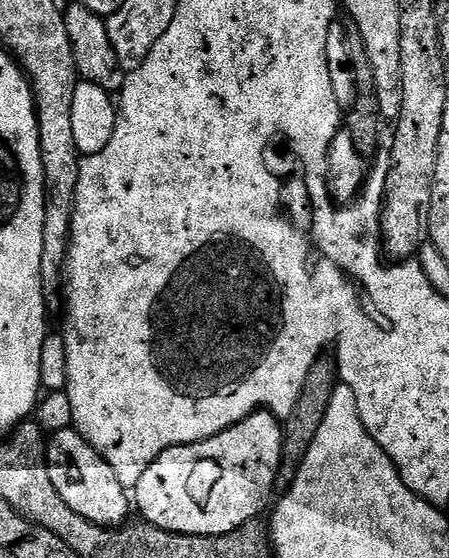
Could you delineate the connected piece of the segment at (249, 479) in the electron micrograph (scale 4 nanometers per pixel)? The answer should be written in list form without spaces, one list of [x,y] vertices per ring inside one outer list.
[[[259,409],[253,411],[247,419],[243,419],[235,427],[229,427],[226,431],[222,431],[219,435],[208,437],[199,443],[189,443],[183,447],[169,447],[164,453],[160,453],[160,457],[156,457],[156,461],[152,461],[152,465],[148,465],[148,469],[140,477],[140,481],[132,488],[132,499],[136,504],[138,511],[145,522],[150,523],[154,527],[159,527],[165,531],[175,531],[181,535],[223,535],[224,533],[232,533],[238,527],[243,527],[246,523],[255,522],[259,518],[258,515],[266,507],[270,495],[275,494],[274,482],[278,476],[278,467],[282,463],[282,433],[284,427],[280,422],[279,416],[273,415],[270,410]]]

